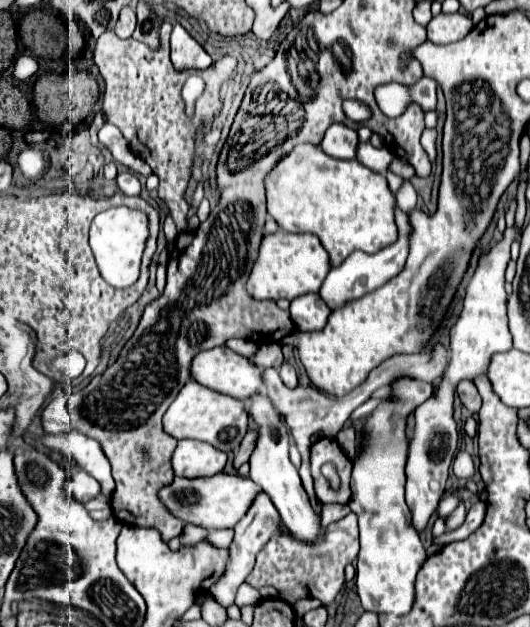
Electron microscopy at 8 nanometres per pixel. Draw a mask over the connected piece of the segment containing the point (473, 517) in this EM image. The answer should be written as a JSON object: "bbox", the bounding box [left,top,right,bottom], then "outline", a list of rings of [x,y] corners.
{"bbox":[433,501,485,547],"outline":[[[477,501],[471,505],[471,509],[467,511],[467,519],[461,527],[457,527],[455,531],[445,531],[441,537],[435,537],[433,543],[443,547],[447,543],[453,543],[453,541],[461,541],[465,537],[469,537],[481,523],[483,523],[483,517],[485,517],[485,503],[483,501]]]}

